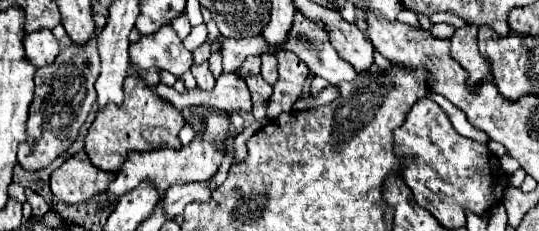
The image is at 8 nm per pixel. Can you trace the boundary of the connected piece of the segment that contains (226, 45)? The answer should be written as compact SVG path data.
M263 36L239 38L239 40L227 38L221 40L221 50L223 50L223 72L235 72L235 68L239 68L247 56L261 56L265 52L275 52L263 40Z

